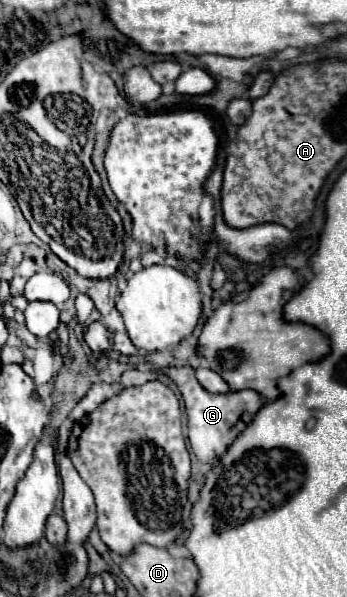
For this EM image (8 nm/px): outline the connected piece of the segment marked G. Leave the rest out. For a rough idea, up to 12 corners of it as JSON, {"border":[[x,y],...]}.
{"border":[[189,366],[183,394],[195,456],[217,464],[263,406],[253,390],[211,394]]}

